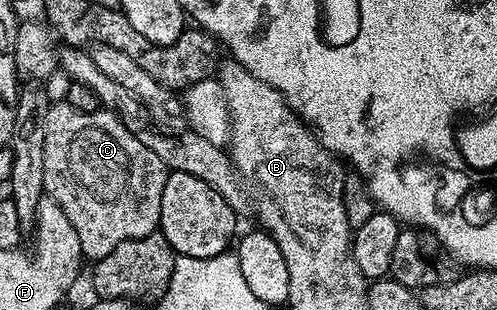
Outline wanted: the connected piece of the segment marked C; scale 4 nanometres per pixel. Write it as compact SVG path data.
M65 102L51 103L48 114L44 114L44 186L45 195L52 197L56 206L64 210L64 215L68 222L72 222L72 230L76 230L76 238L80 238L83 257L91 261L104 258L104 254L111 252L115 246L120 246L120 242L128 242L132 238L144 238L148 234L159 231L160 228L160 198L164 198L164 182L166 181L168 170L140 138L136 138L122 124L122 121L109 110L99 110L96 112L81 112Z

